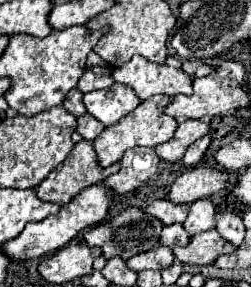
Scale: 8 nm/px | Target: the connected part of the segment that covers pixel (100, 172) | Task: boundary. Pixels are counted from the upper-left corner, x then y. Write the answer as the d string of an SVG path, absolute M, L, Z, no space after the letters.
M81 140L75 144L71 154L59 164L39 186L37 196L43 202L53 202L63 206L73 196L77 196L83 188L103 182L103 178L115 174L119 164L109 168L101 168L97 164L97 154L93 150L93 142Z

